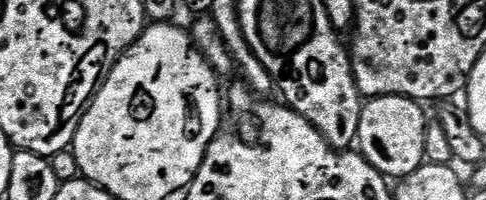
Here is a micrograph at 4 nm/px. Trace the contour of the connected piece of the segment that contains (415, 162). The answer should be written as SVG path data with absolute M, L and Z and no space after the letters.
M376 96L364 103L361 126L358 127L357 148L361 155L384 176L388 178L408 176L411 172L416 172L426 161L425 146L429 116L423 113L423 108L424 105L420 101L410 100L407 96Z

